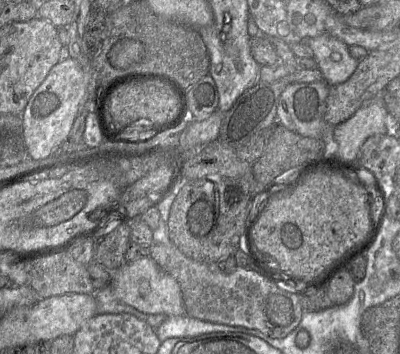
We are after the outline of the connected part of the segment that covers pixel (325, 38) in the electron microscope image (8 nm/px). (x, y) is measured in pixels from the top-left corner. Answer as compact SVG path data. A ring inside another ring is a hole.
M328 34L309 39L314 58L329 86L342 84L353 75L359 62L350 54L347 44Z

